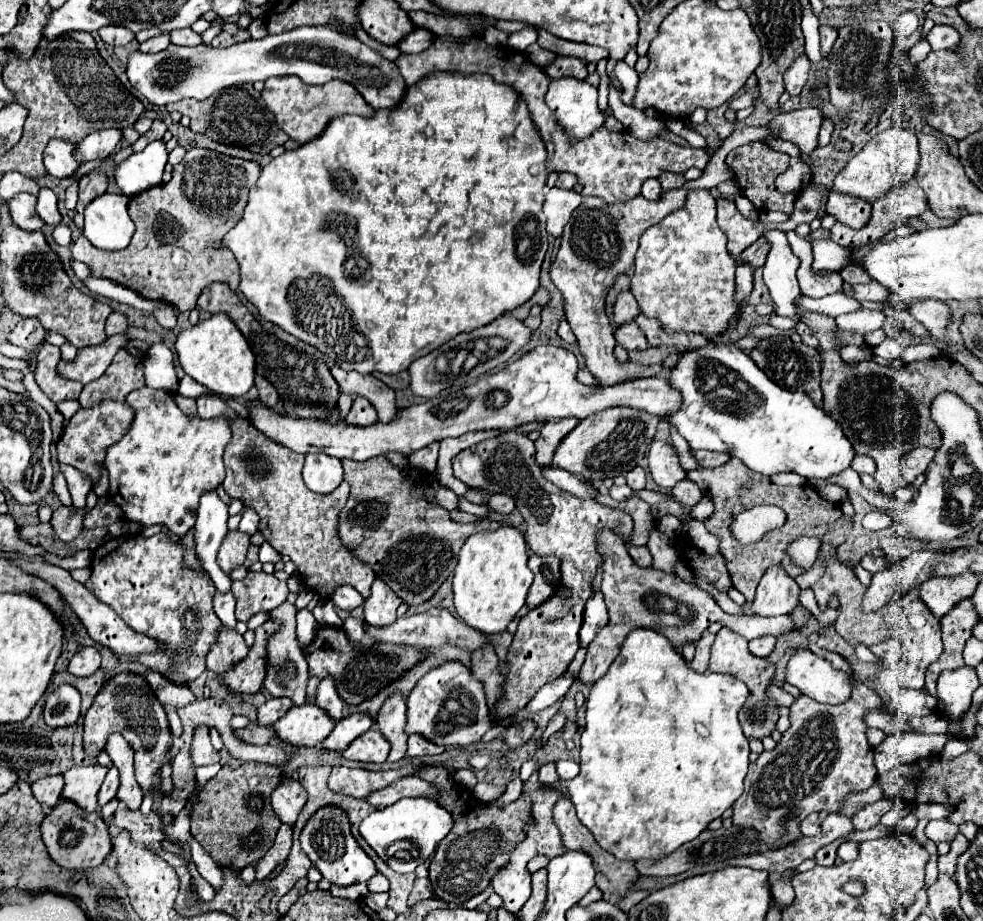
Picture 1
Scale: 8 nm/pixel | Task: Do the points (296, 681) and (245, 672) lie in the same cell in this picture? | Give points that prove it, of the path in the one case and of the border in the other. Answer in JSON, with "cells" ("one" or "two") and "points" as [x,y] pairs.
{"cells":"two","points":[[263,691],[268,668],[268,639],[273,632],[280,631],[280,624],[271,619]]}

